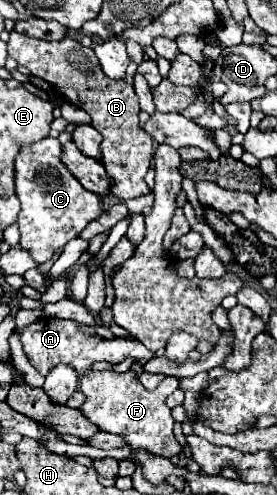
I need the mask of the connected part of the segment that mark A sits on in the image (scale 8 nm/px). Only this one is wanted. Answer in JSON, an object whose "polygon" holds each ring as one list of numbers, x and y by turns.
{"polygon":[[41,317,39,321,35,321,29,327,17,329,19,339,23,343,23,351,29,359,29,363,41,373,47,375,53,367,57,367,59,363,71,365,79,375,83,375,85,371,91,369,91,365,95,361,107,361,111,365,121,363,125,359,131,359,133,363,141,363,145,365,147,361,151,361,155,357,153,351,149,351,145,345,141,345,135,339,127,339,127,337,113,337,113,339,101,339,101,337,93,337,87,333,79,331,79,323,75,321,65,321,65,319,51,319,51,317]]}

